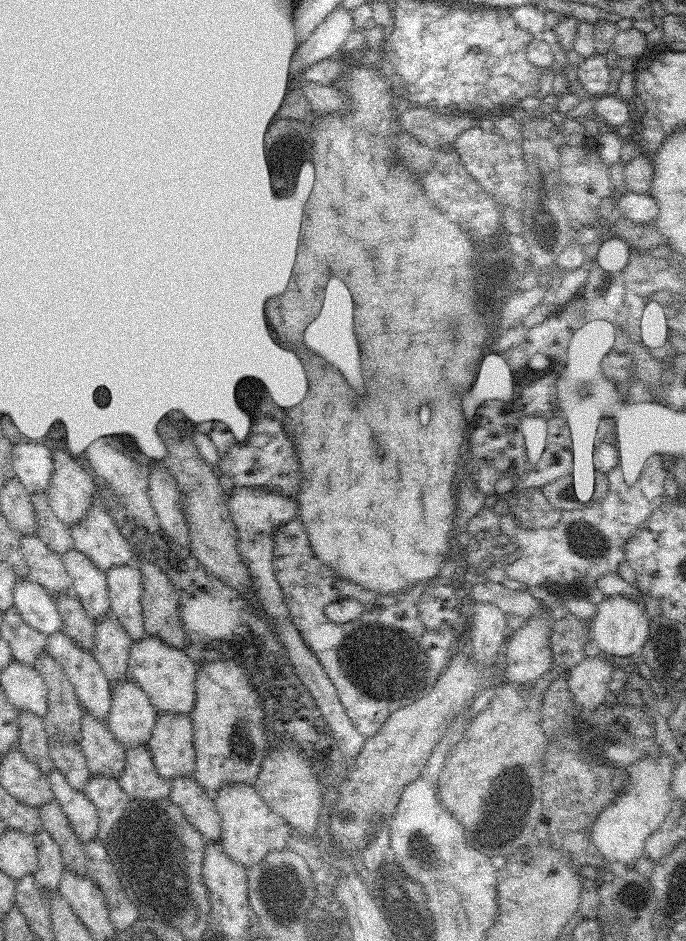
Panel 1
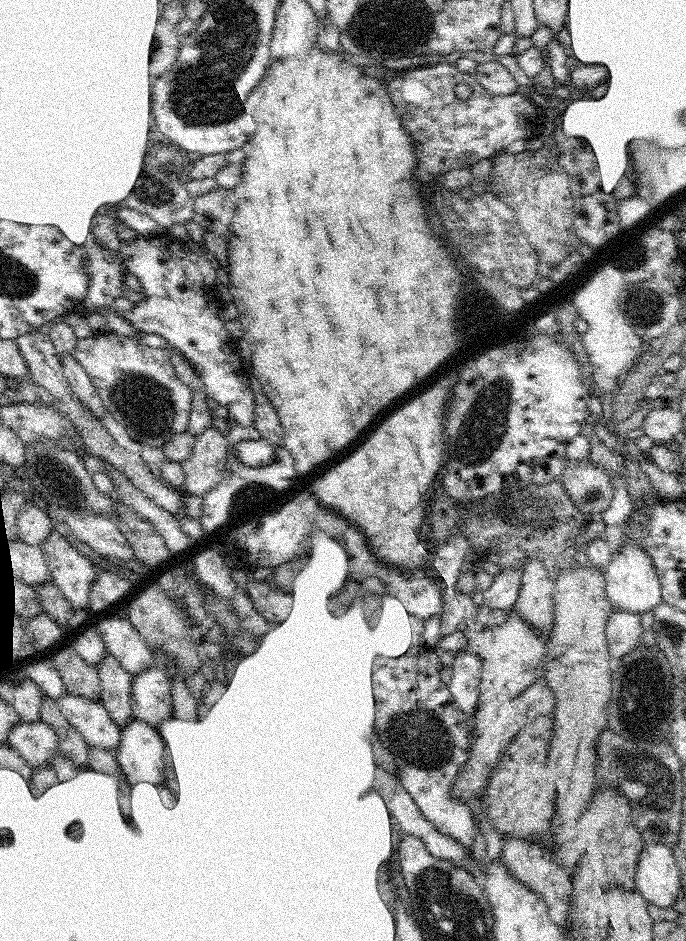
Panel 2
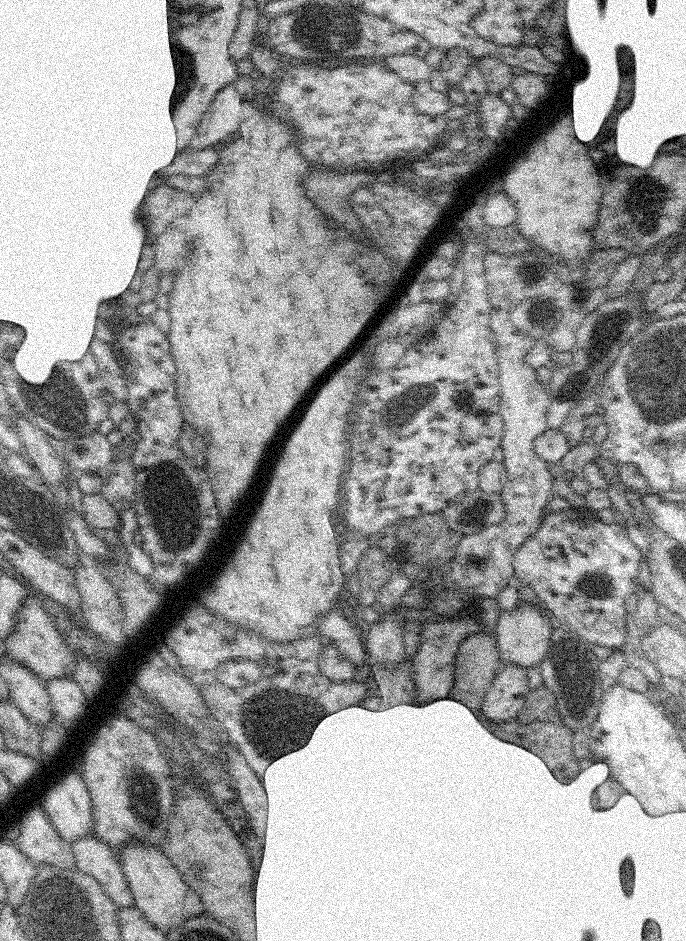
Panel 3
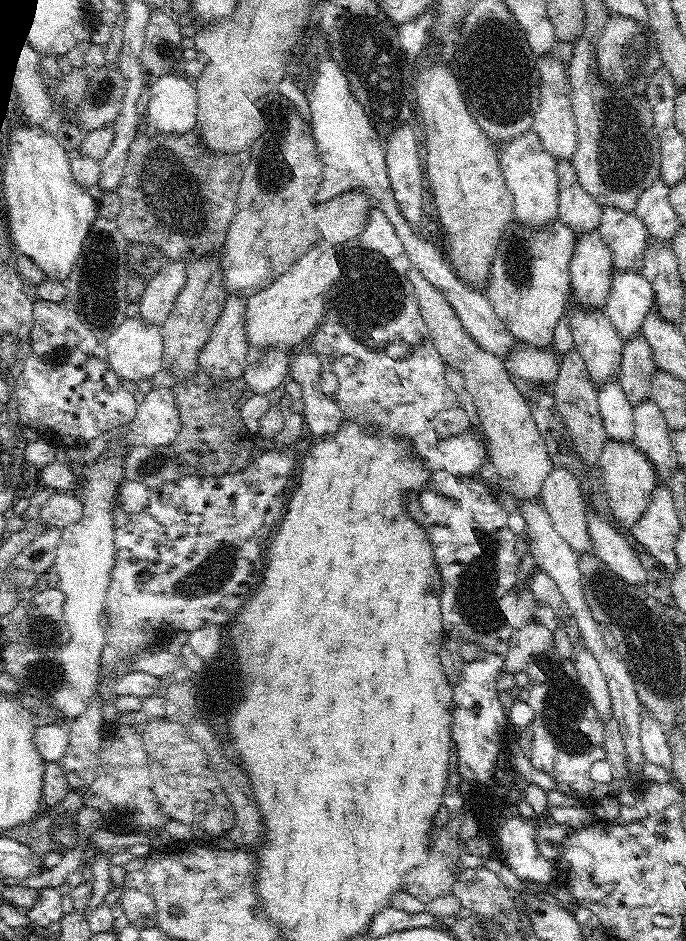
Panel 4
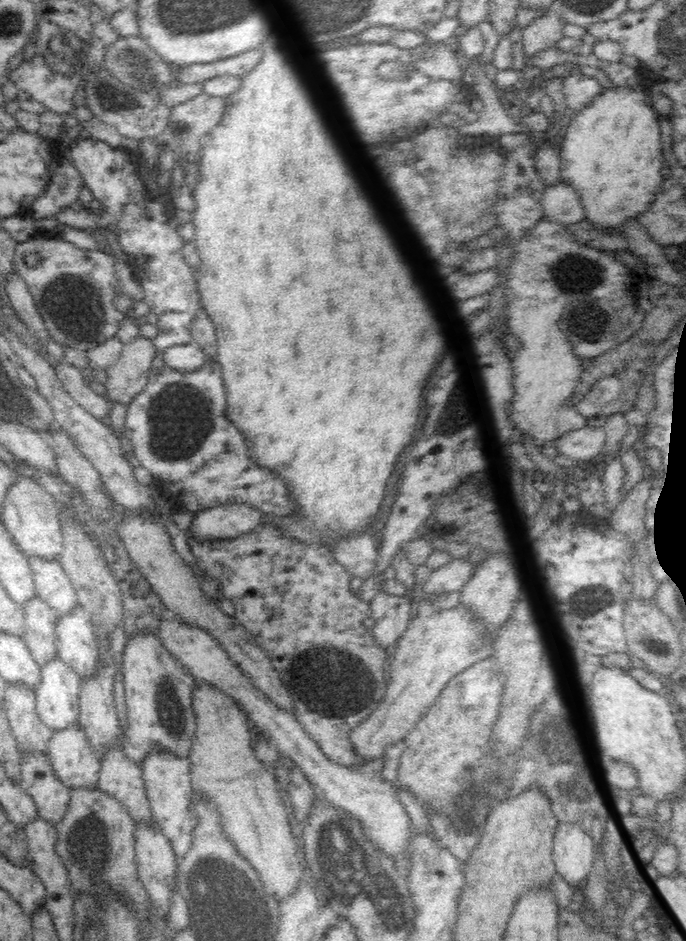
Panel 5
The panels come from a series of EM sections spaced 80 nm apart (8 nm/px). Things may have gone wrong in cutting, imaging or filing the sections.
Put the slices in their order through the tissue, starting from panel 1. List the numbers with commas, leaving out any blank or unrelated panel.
1, 3, 4, 5, 2

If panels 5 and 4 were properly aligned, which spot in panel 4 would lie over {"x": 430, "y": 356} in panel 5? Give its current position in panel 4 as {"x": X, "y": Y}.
{"x": 254, "y": 606}

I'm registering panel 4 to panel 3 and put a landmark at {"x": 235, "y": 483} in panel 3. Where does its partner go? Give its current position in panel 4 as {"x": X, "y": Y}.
{"x": 418, "y": 607}

